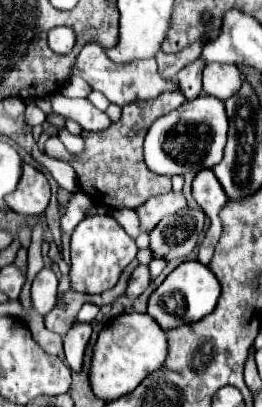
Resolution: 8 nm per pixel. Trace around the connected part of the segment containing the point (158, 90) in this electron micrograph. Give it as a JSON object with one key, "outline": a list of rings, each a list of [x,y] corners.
{"outline":[[[87,43],[81,49],[81,53],[77,55],[77,59],[71,67],[71,75],[83,77],[95,91],[101,91],[111,103],[115,103],[119,107],[131,103],[131,101],[137,101],[137,99],[153,99],[153,97],[161,95],[163,91],[177,91],[175,83],[161,79],[161,75],[157,73],[155,59],[131,61],[127,65],[117,65],[105,55],[105,49],[99,47],[99,43]]]}

